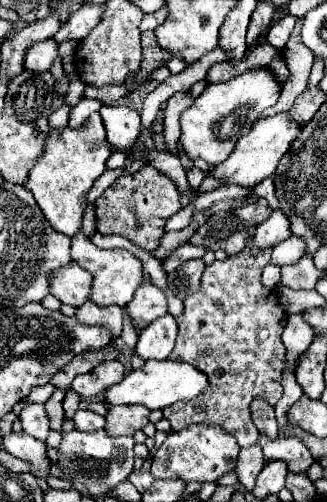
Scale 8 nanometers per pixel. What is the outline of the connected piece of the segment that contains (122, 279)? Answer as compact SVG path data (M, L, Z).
M79 232L79 236L73 236L71 258L77 260L79 264L83 264L83 268L91 272L91 276L93 276L93 286L91 286L91 296L89 296L89 300L95 302L97 306L111 306L111 304L127 306L127 304L131 302L135 290L139 288L139 284L143 284L141 262L139 262L129 250L121 250L121 248L101 250L101 248L97 248L83 232Z

